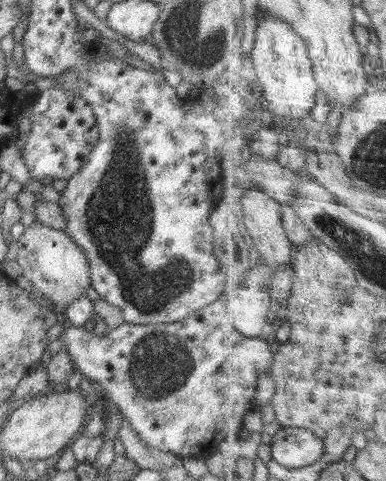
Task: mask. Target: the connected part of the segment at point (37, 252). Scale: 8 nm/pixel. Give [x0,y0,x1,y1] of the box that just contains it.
[16,222,93,317]

